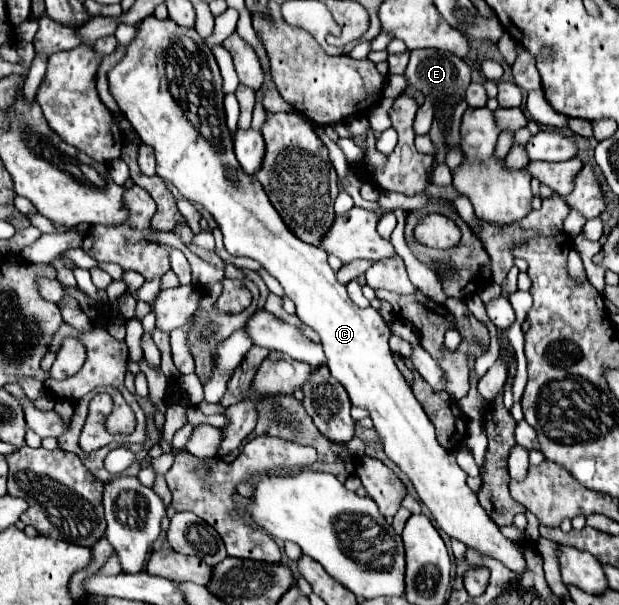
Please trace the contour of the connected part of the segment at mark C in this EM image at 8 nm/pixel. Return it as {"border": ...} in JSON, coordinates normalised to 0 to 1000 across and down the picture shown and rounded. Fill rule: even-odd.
{"border":[[[237,26],[218,66],[205,76],[202,96],[176,119],[176,149],[189,165],[199,192],[212,202],[218,218],[228,225],[231,238],[244,241],[254,258],[254,291],[267,301],[276,301],[305,334],[328,340],[351,367],[360,383],[363,413],[373,423],[399,423],[415,430],[460,479],[460,489],[473,496],[480,509],[480,522],[489,536],[506,542],[522,569],[528,605],[535,618],[557,638],[564,648],[567,668],[596,678],[596,688],[606,701],[612,727],[619,734],[622,750],[648,774],[648,780],[667,797],[680,830],[693,840],[709,873],[719,876],[729,889],[745,893],[751,902],[767,906],[793,922],[803,922],[819,939],[835,949],[848,942],[848,922],[842,909],[819,893],[803,866],[787,853],[780,836],[774,833],[767,813],[751,800],[754,783],[735,764],[732,747],[722,747],[703,724],[703,707],[683,681],[680,668],[670,661],[661,635],[635,598],[635,585],[628,579],[628,539],[619,532],[609,512],[583,512],[567,499],[554,469],[544,466],[541,450],[528,436],[528,420],[519,410],[486,400],[454,364],[447,347],[438,340],[428,314],[412,298],[412,291],[399,291],[376,251],[376,235],[363,208],[363,182],[360,182],[360,149],[354,109],[341,79],[321,63],[315,50],[289,46],[276,30],[257,33],[250,26]]]}

